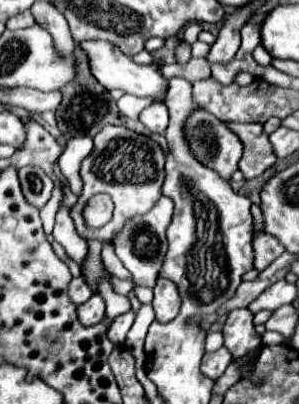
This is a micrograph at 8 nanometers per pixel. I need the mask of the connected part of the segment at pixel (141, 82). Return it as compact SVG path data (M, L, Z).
M81 41L79 47L87 53L89 65L91 65L91 73L95 75L95 79L105 87L105 89L121 89L123 93L131 93L137 97L157 97L159 101L163 101L165 91L167 91L167 79L163 79L163 75L159 73L159 65L137 65L131 61L131 57L123 55L121 49L117 49L115 45L111 45L109 41Z

